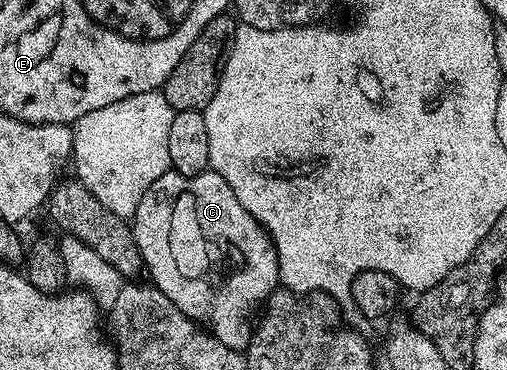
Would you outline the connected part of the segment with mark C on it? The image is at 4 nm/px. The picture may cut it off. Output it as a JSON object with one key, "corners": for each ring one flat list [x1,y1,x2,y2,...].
{"corners":[[213,170,192,177,166,171,148,186,144,198,140,198,132,227,145,271,150,272,149,279,154,287,171,299,186,317,207,327,229,349,244,352,253,336,255,317,270,293,279,287,278,255,266,229,244,206,240,206,223,176]]}

